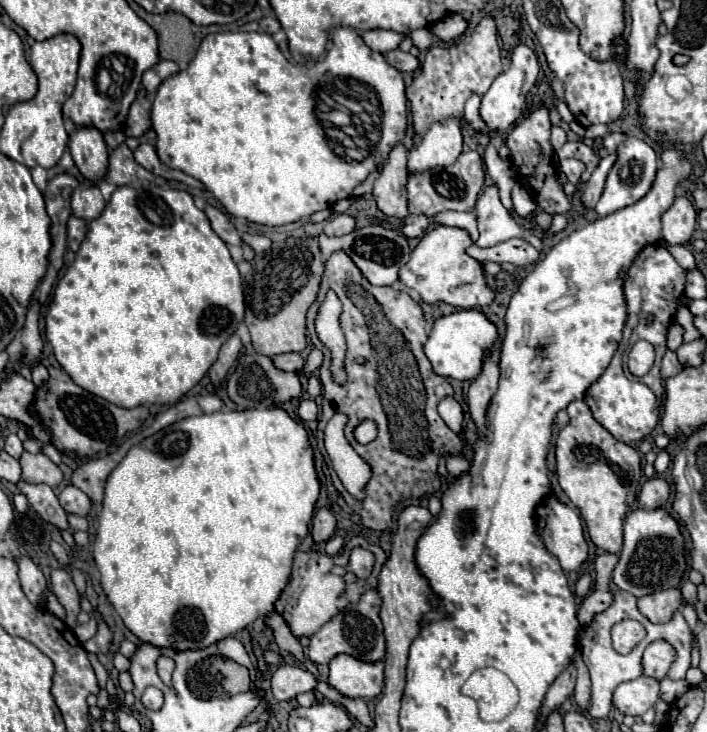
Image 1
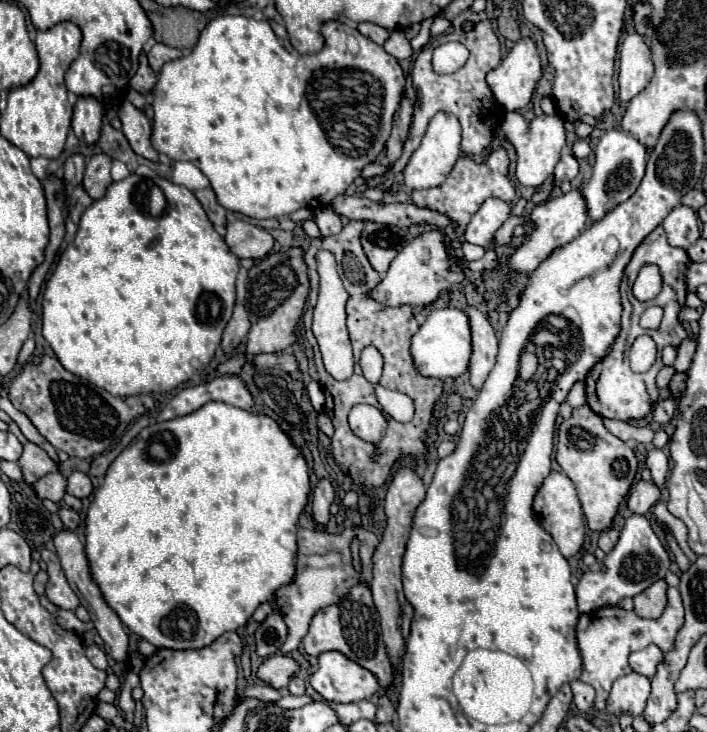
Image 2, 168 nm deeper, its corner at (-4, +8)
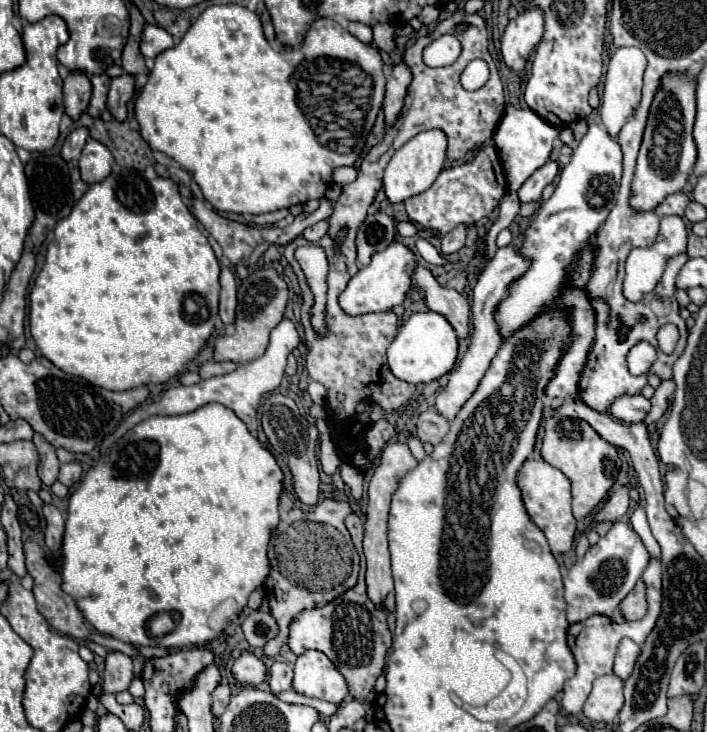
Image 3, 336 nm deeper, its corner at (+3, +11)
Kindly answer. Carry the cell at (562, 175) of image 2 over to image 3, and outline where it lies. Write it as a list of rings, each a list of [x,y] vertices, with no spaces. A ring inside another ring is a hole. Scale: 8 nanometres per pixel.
[[[549,159],[549,161],[547,161],[541,169],[537,169],[537,171],[521,185],[521,189],[517,191],[521,203],[539,201],[543,189],[545,189],[549,183],[553,183],[553,179],[557,177],[557,173],[559,173],[559,165]]]

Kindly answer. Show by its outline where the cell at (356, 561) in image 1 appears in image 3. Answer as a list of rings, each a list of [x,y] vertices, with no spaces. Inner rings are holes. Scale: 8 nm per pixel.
[[[351,513],[345,517],[345,525],[347,525],[347,531],[351,533],[351,539],[360,556],[358,582],[349,590],[349,597],[337,597],[335,601],[329,601],[323,607],[307,609],[299,613],[291,621],[287,643],[295,655],[301,655],[307,649],[323,651],[347,679],[351,697],[363,701],[375,689],[375,681],[383,671],[385,655],[391,645],[391,633],[385,623],[387,609],[377,609],[367,597],[365,583],[367,567],[362,545],[363,523],[355,513]]]

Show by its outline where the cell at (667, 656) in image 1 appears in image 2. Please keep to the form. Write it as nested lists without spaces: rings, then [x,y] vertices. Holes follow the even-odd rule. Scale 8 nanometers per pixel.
[[[650,644],[650,646],[646,646],[646,648],[638,650],[638,652],[632,652],[628,662],[630,662],[630,668],[634,672],[650,678],[650,676],[654,676],[654,668],[656,668],[658,660],[662,660],[662,654],[664,652],[658,646]]]

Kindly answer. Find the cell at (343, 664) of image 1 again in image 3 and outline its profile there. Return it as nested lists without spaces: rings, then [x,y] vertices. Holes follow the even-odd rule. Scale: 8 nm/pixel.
[[[305,651],[295,661],[293,689],[307,697],[317,697],[339,705],[347,695],[347,681],[331,665],[331,659],[319,651]]]

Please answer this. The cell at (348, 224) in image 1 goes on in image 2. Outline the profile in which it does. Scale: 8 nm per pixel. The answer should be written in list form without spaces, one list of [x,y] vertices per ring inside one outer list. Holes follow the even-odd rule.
[[[322,206],[322,208],[318,208],[318,210],[314,212],[314,216],[316,216],[316,224],[318,224],[318,228],[320,228],[322,238],[334,236],[334,234],[338,234],[338,232],[342,230],[342,220],[340,220],[340,216],[334,216],[334,212],[330,212],[330,208]]]

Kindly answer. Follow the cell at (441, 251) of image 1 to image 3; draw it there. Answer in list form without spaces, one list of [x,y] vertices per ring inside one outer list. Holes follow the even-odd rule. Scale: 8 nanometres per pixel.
[[[391,243],[385,251],[375,253],[367,267],[359,269],[359,273],[349,281],[347,289],[339,295],[339,305],[349,315],[389,311],[389,309],[401,305],[413,287],[413,273],[417,267],[417,259],[419,257],[403,243]]]

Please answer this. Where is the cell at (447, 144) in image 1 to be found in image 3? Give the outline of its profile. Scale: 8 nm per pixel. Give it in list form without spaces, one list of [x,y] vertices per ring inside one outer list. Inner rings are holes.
[[[429,129],[419,135],[415,135],[411,141],[407,141],[389,161],[385,169],[385,179],[383,179],[383,189],[387,193],[387,199],[391,203],[401,203],[413,195],[419,195],[427,191],[437,175],[445,167],[445,155],[447,153],[447,135],[441,129]]]

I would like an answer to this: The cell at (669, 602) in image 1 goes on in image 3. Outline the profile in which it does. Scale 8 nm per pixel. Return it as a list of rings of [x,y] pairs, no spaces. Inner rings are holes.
[[[637,581],[637,585],[633,587],[633,591],[621,601],[621,611],[625,615],[627,621],[637,621],[641,617],[645,617],[647,613],[647,599],[645,599],[645,593],[647,593],[647,585],[645,581]]]

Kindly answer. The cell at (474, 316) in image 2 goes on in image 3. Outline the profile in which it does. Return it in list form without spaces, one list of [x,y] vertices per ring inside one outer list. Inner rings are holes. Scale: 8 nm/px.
[[[417,267],[413,275],[415,283],[425,291],[425,303],[431,311],[441,313],[453,325],[459,339],[465,339],[471,329],[471,307],[465,295],[441,287],[435,277],[425,269]]]

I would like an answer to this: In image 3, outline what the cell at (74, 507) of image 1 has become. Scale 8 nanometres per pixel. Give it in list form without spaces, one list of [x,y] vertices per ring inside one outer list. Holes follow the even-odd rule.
[[[65,463],[61,465],[61,471],[59,471],[59,481],[67,487],[73,487],[75,483],[79,483],[81,479],[81,465],[79,463]]]

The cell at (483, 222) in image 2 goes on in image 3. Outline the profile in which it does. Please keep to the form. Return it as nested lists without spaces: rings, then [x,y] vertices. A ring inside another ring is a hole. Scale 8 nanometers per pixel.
[[[457,225],[451,233],[447,233],[447,235],[441,239],[441,251],[447,253],[447,255],[453,255],[453,253],[457,253],[461,247],[465,247],[467,231],[469,231],[467,225]]]

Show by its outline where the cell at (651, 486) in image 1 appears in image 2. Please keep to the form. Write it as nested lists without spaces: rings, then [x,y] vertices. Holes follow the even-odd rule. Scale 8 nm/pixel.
[[[638,482],[634,484],[634,488],[630,490],[630,496],[628,496],[628,508],[630,512],[634,514],[646,514],[660,498],[660,492],[658,488],[652,484],[652,482]]]

